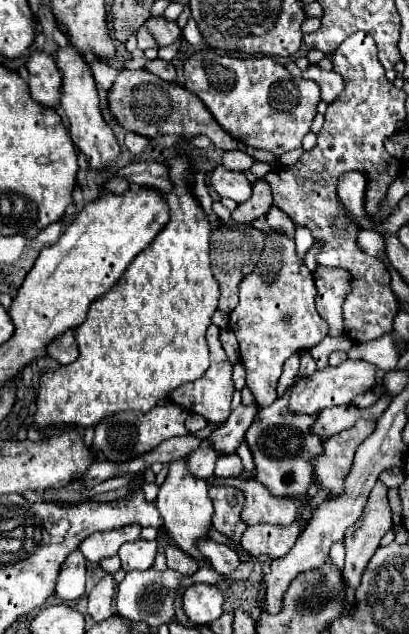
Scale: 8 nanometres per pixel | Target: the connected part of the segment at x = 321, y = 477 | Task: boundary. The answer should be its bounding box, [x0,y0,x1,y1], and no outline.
[312,418,376,500]

